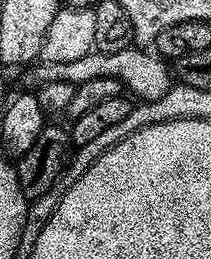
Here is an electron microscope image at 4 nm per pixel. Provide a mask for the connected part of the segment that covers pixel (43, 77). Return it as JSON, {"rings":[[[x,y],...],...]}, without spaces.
{"rings":[[[138,48],[113,52],[112,54],[92,52],[81,56],[81,60],[69,60],[69,64],[43,62],[42,64],[36,65],[30,73],[31,72],[31,78],[35,81],[35,84],[68,82],[74,87],[85,84],[85,80],[115,78],[118,80],[120,87],[122,87],[128,95],[145,102],[152,102],[161,96],[165,96],[173,84],[172,67],[168,65],[164,59],[156,56],[154,53],[148,52],[148,54],[146,54],[145,51],[138,50]]]}

